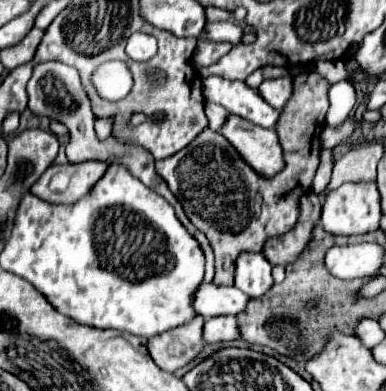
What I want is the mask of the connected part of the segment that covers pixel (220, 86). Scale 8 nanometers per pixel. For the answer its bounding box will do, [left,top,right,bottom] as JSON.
[203,76,281,128]

